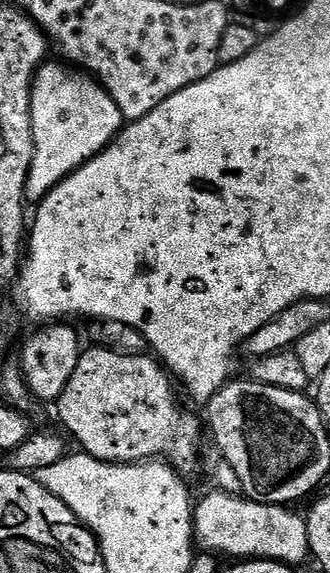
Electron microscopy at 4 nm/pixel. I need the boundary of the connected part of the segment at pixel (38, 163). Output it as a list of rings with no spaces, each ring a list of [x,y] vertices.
[[[60,64],[39,65],[33,75],[29,108],[33,158],[25,184],[25,199],[29,203],[42,201],[60,181],[103,152],[123,128],[119,107],[101,82],[88,72]]]

